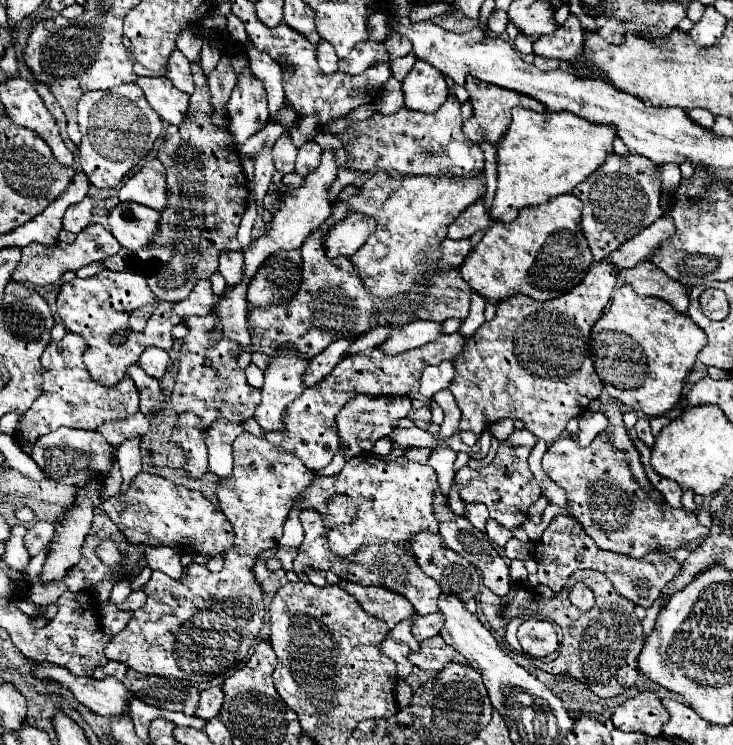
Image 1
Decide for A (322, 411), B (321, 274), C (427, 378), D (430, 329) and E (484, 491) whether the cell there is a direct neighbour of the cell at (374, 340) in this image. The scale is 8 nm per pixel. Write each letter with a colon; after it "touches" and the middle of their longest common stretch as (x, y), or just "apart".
A: touches (360, 352)
B: touches (370, 330)
C: apart
D: touches (386, 336)
E: apart

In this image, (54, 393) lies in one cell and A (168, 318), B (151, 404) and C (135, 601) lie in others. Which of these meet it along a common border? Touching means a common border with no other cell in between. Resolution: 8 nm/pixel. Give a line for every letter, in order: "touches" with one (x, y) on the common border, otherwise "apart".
A: touches (86, 366)
B: touches (136, 389)
C: apart

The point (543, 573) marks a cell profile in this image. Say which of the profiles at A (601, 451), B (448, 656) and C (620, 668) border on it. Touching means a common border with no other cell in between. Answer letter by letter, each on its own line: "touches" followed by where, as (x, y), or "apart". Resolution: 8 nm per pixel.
A: touches (606, 549)
B: apart
C: touches (578, 570)

